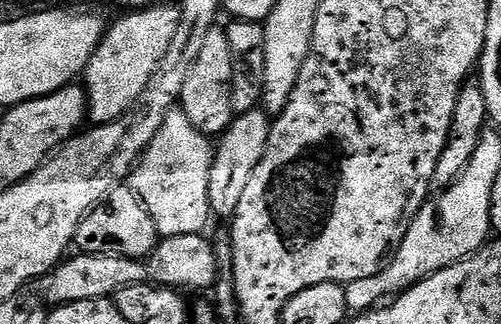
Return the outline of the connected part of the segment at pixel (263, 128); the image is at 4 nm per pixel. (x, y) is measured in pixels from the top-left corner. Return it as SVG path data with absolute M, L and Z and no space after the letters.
M258 107L246 113L236 114L228 129L220 134L215 145L209 180L209 212L214 218L231 219L235 211L239 211L239 202L243 199L243 190L251 179L251 171L259 167L259 159L263 159L265 154L270 124L269 114L264 108Z

